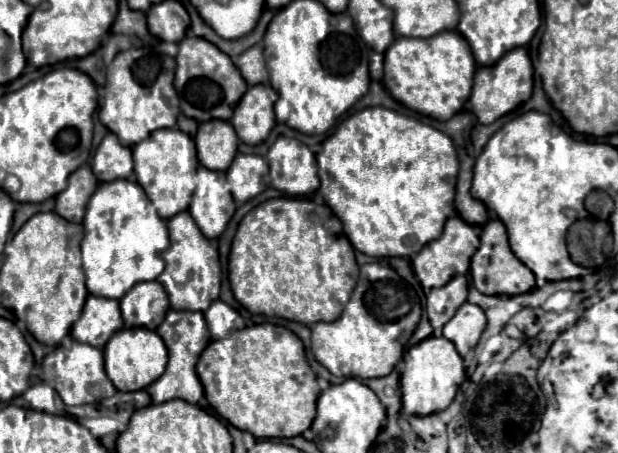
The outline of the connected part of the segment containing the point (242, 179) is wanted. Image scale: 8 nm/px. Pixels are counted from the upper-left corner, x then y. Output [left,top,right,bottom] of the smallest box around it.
[227,154,269,204]

